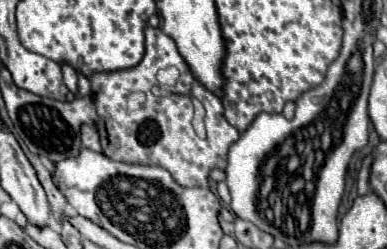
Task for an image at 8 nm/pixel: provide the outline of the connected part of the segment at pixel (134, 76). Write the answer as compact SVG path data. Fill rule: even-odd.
M145 28L145 56L143 60L125 70L115 72L95 72L91 78L91 96L97 106L97 132L101 136L101 148L103 154L111 160L119 162L139 162L139 164L153 164L161 166L171 172L171 176L181 186L199 186L209 188L209 172L213 168L225 168L227 166L227 150L229 146L239 138L239 130L231 126L223 116L223 104L221 98L209 92L191 72L189 64L179 54L175 42L163 34L159 28ZM175 66L181 72L179 82L169 88L169 94L165 98L153 96L151 86L157 84L157 72L161 68ZM133 92L143 92L147 98L143 106L135 112L127 110L127 98ZM199 100L205 108L205 138L199 138L193 130L193 114L195 106L193 102Z

